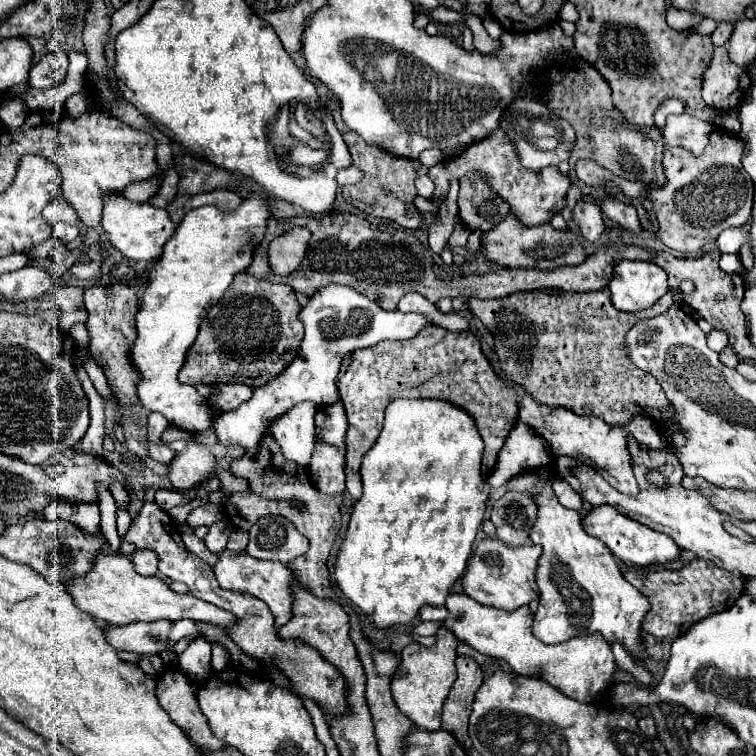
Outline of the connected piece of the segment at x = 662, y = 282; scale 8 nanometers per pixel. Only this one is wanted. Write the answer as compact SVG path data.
M623 260L615 266L609 282L611 300L623 312L651 308L667 290L667 274L651 262Z

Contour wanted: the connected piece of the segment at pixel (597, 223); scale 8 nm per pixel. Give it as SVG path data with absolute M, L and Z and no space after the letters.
M577 202L577 206L573 208L573 220L579 224L581 234L589 242L597 240L605 232L605 224L601 220L599 206L593 202Z

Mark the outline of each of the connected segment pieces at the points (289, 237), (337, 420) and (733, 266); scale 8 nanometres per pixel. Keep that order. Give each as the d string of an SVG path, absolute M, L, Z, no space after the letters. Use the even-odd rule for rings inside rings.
M293 228L289 234L277 238L269 246L269 260L277 274L287 274L287 270L295 270L299 260L303 260L307 250L307 240L311 232L307 228Z
M341 400L317 410L315 414L317 444L331 444L335 448L345 448L345 432L347 432L347 418Z
M723 254L721 256L721 268L725 272L737 272L737 274L745 272L745 268L743 268L743 264L739 260L739 254Z

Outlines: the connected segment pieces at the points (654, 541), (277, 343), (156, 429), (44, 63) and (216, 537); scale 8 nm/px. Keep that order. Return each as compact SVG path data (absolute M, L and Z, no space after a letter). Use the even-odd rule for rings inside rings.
M595 506L589 510L587 516L581 518L583 530L591 536L597 536L621 562L625 562L627 566L649 566L649 564L665 564L671 562L679 556L679 548L677 544L665 536L659 534L623 514L619 514L615 508L611 506Z
M239 272L235 276L231 288L227 288L223 300L219 300L219 304L211 306L207 316L203 318L197 340L189 348L183 368L179 370L179 382L191 384L191 386L241 382L241 384L247 384L253 388L267 384L269 380L279 376L279 372L283 372L283 368L287 368L287 364L291 360L295 360L295 352L303 340L303 324L297 318L299 308L301 306L295 298L295 292L291 286L257 280L247 272ZM219 332L223 332L223 346L217 342Z
M151 412L149 414L149 424L147 424L147 440L155 440L157 444L161 442L161 432L165 430L169 426L169 422L167 422L167 418L163 416L163 414L159 414L159 412Z
M57 50L43 56L43 60L37 62L29 72L31 88L47 90L53 86L61 86L67 76L67 66L69 66L69 60L65 50Z
M221 520L221 522L213 524L213 526L209 528L207 538L205 538L205 546L207 546L207 550L213 552L213 554L221 552L221 550L225 548L225 544L227 544L231 532L233 532L233 526L231 526L229 520Z

